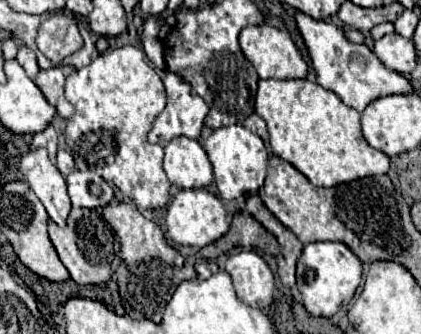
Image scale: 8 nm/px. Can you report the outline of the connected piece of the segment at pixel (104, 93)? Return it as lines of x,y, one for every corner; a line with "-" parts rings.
133,45
101,53
87,67
67,77
65,99
75,107
75,115
67,121
65,137
77,169
83,169
85,155
91,155
91,169
115,183
139,209
165,207
171,183
161,165
163,147
147,141
155,117
165,109
165,87
145,61
145,53

